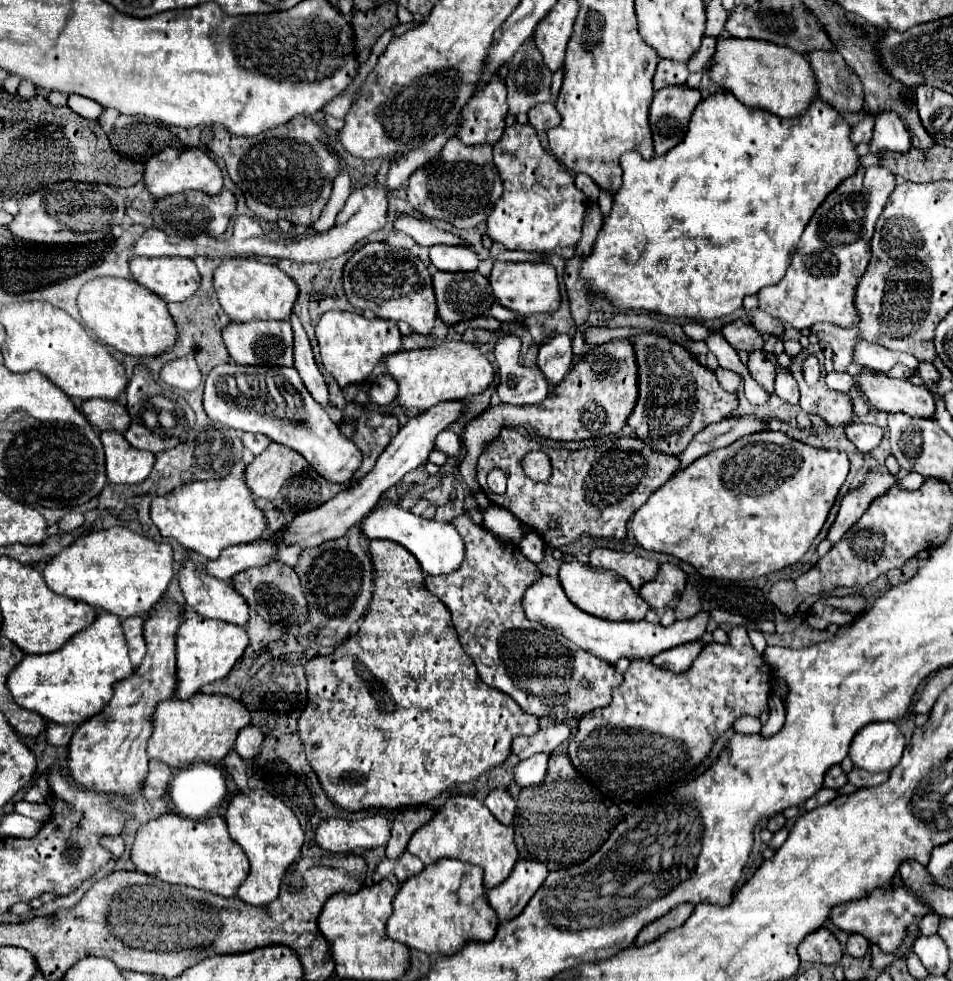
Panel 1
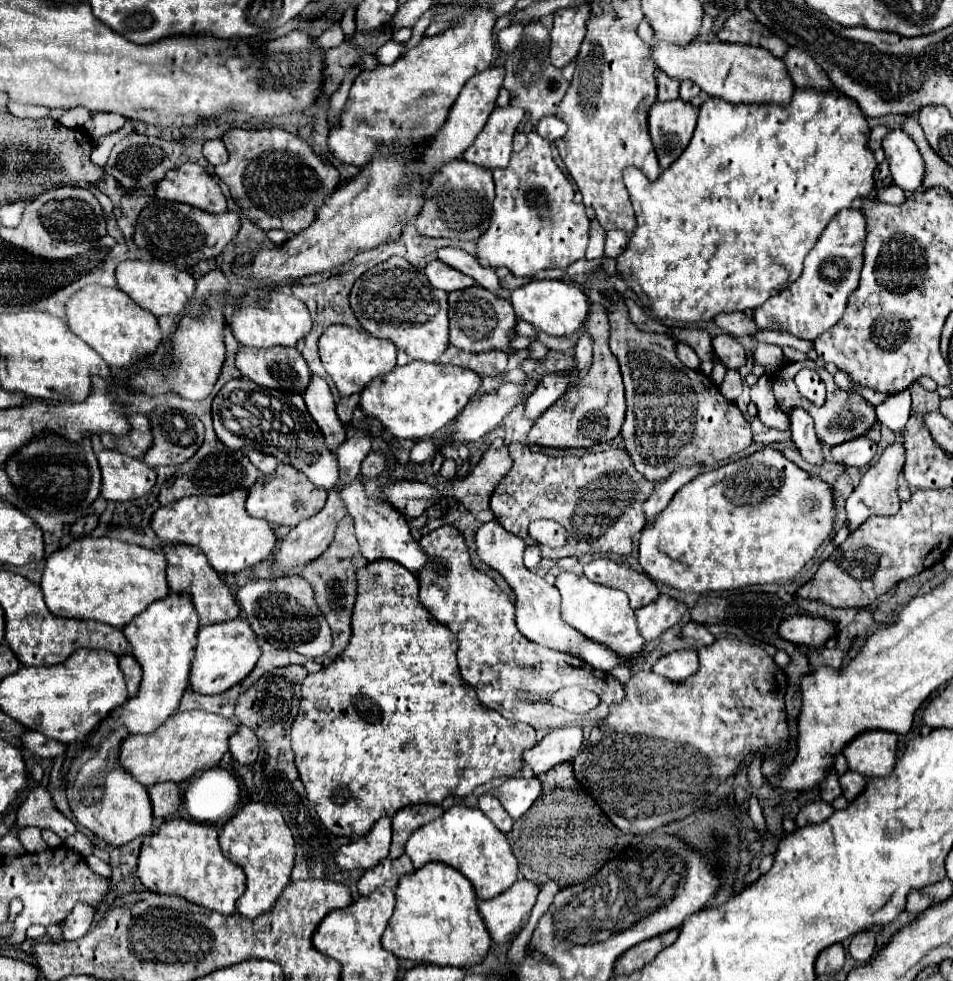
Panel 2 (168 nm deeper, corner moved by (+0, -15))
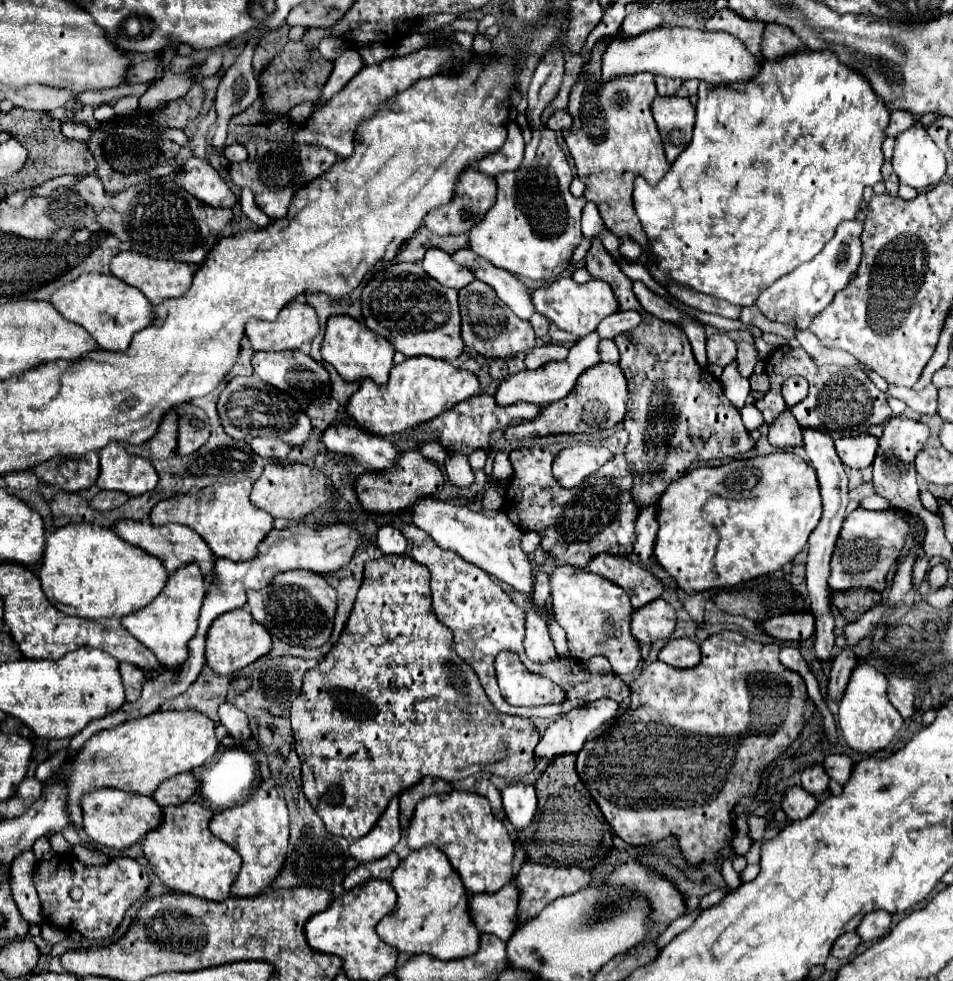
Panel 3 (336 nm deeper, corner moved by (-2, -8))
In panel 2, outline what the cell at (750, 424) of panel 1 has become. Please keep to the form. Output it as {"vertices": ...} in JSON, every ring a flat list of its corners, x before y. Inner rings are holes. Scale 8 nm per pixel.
{"vertices":[[684,467,682,471,676,471,672,473,666,481,658,483,656,489,652,491,652,495,646,499,646,503,642,505,644,507,644,513,648,515,648,523,662,511,666,509,666,505,670,503,670,499,674,497,674,493,686,485,688,481,692,481,698,473,702,473,704,467]]}

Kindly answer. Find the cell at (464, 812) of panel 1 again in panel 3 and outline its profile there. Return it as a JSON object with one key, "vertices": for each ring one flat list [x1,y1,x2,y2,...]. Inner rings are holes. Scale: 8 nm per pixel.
{"vertices":[[454,790,442,798,428,796,420,800,407,832,410,850,420,850,426,844,434,844,448,856,468,894,496,892,512,880,514,842,506,826,492,816,488,800,476,792]]}

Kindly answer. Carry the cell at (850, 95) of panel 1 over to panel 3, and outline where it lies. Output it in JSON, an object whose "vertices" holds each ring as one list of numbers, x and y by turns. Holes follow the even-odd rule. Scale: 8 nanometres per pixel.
{"vertices":[[766,24,764,26,764,48,762,54,768,60,776,60,786,52,792,52,796,48,802,48,804,44,794,36,790,28,784,28,782,24]]}

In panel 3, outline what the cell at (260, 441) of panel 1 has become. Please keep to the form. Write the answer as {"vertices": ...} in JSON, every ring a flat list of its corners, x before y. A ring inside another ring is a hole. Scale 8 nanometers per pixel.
{"vertices":[[264,436,264,438,254,438,250,442,252,450,264,458,272,458,272,460,284,460,288,456,288,452,292,450,290,444,286,444,284,440,280,440,278,436]]}

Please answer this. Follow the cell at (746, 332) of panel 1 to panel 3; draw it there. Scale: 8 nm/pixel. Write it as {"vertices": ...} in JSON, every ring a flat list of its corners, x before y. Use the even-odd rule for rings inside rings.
{"vertices":[[712,334,706,340,706,356,710,364,718,364,724,368,736,360,736,344,726,334]]}

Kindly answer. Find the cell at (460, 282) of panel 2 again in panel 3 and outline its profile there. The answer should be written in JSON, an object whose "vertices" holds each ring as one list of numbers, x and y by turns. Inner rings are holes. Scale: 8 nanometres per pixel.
{"vertices":[[430,248,426,252,422,264,424,264,424,270,428,276,432,276,434,280,438,280,442,286,448,286,448,288,460,290,474,280,472,272,468,268,456,264,452,260,452,256,442,252,440,248]]}

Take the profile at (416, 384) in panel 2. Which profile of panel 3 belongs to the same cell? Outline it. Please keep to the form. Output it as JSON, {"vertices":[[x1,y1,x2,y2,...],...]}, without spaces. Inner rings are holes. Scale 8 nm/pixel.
{"vertices":[[418,356,418,358,406,358,402,364,394,366,390,372,390,380,384,386,364,378,360,388,346,402,346,412,356,420,358,426,376,436,396,436,416,428,416,424,440,416,442,412,474,396,476,392,478,392,478,378,472,372,460,370,444,360]]}

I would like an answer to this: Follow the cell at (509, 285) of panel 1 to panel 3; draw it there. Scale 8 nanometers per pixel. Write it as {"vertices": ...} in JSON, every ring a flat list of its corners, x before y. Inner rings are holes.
{"vertices":[[562,276,560,280,550,282,550,286,542,286,536,292,532,292,532,300,536,310,544,314,552,324,570,334,576,334,578,338,584,338,590,332,594,332,606,316,620,312,620,302,616,300,612,286,606,284,604,280,594,280,594,278,588,280,586,284,578,284,570,276]]}

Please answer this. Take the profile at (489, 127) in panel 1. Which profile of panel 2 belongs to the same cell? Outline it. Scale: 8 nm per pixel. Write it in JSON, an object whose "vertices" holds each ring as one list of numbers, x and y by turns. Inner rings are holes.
{"vertices":[[496,107,476,141,464,151,464,159,488,169,506,167,512,157,512,135,522,117,524,111,518,107]]}

